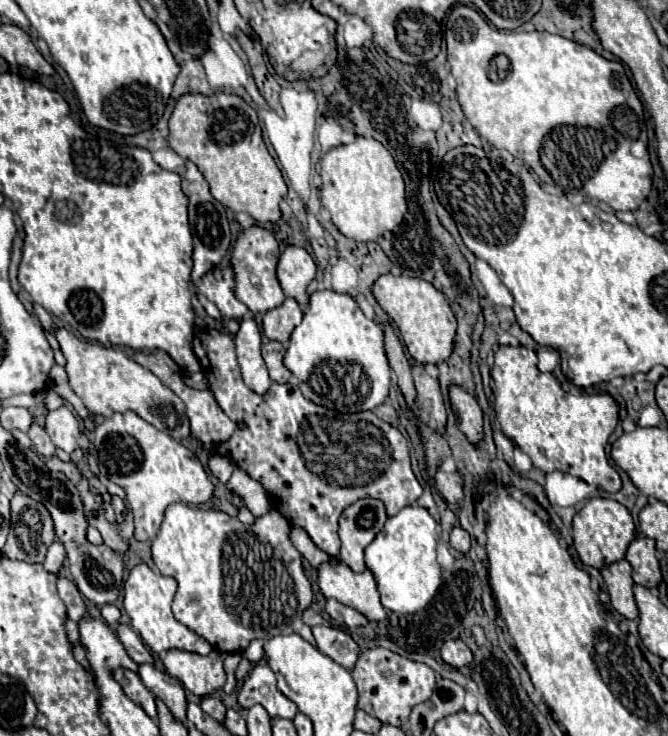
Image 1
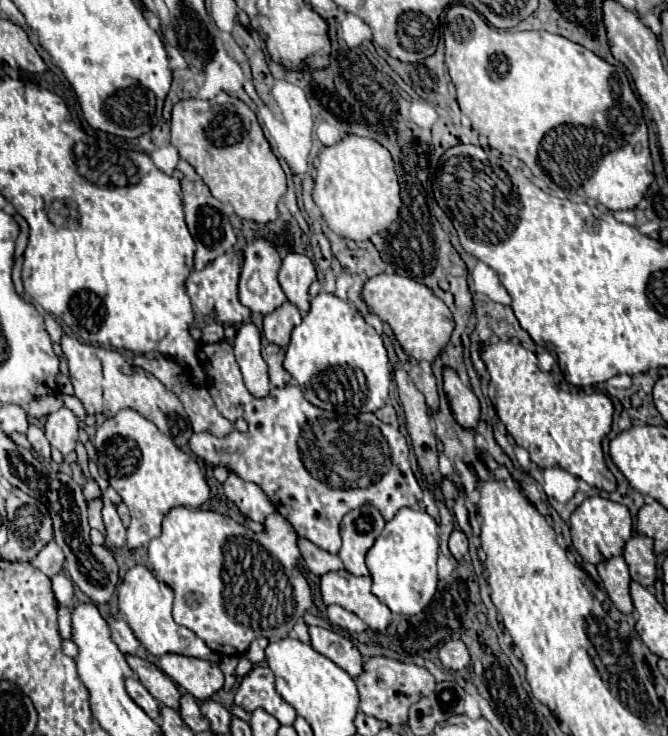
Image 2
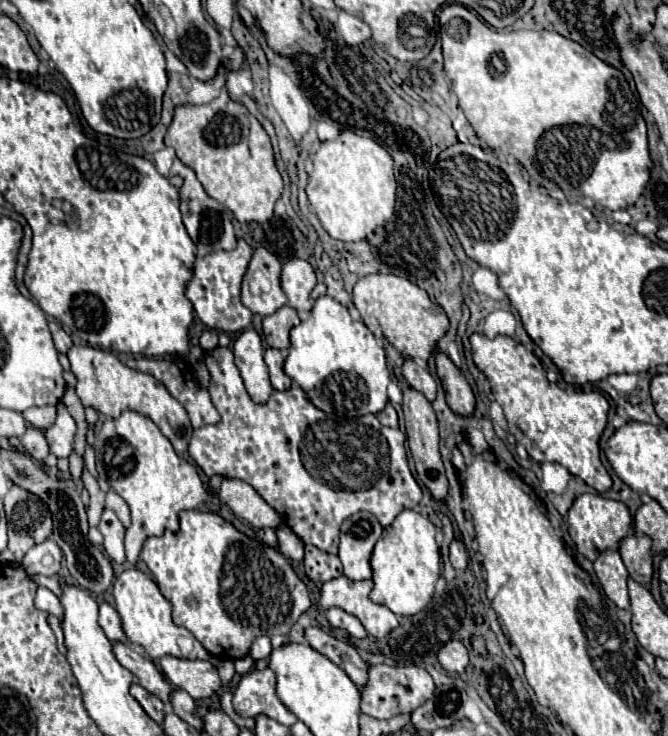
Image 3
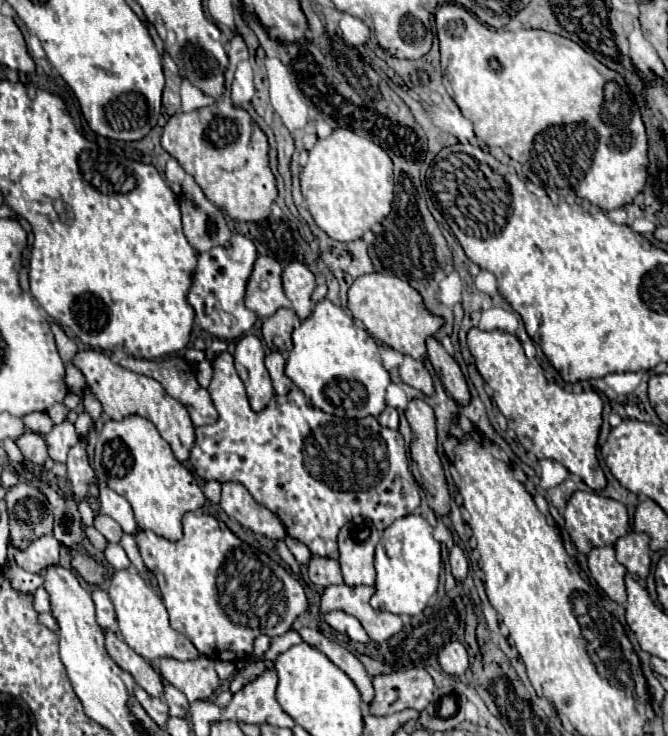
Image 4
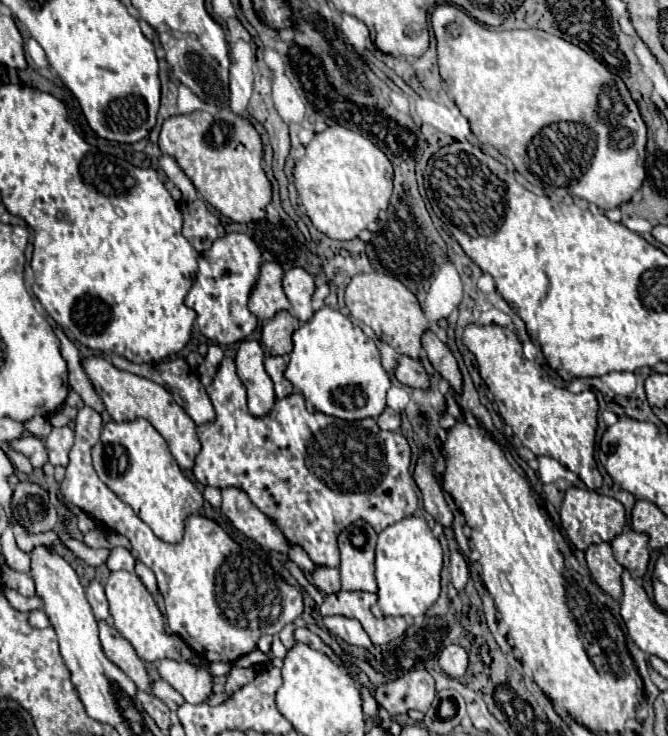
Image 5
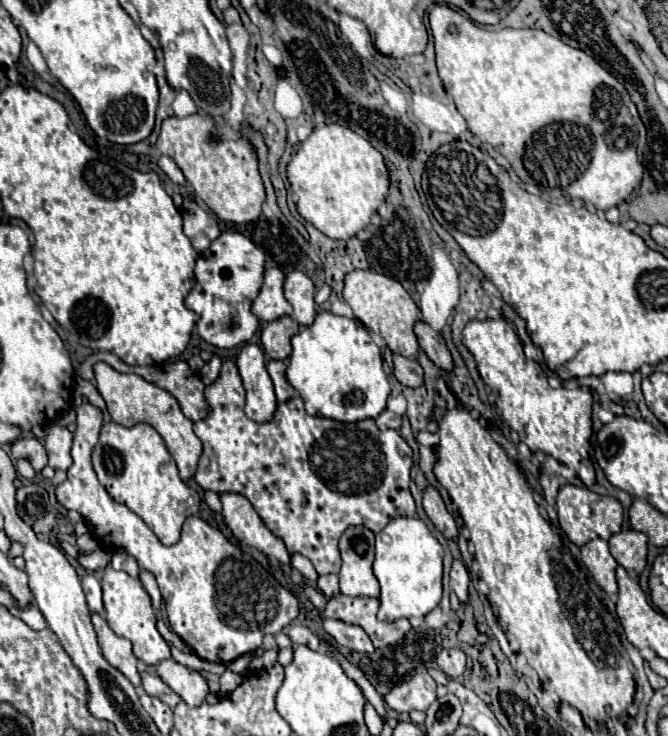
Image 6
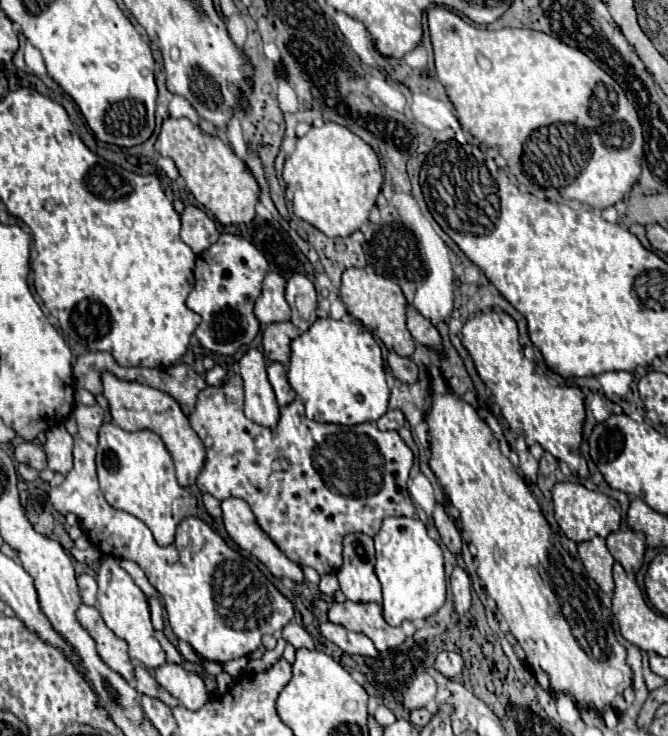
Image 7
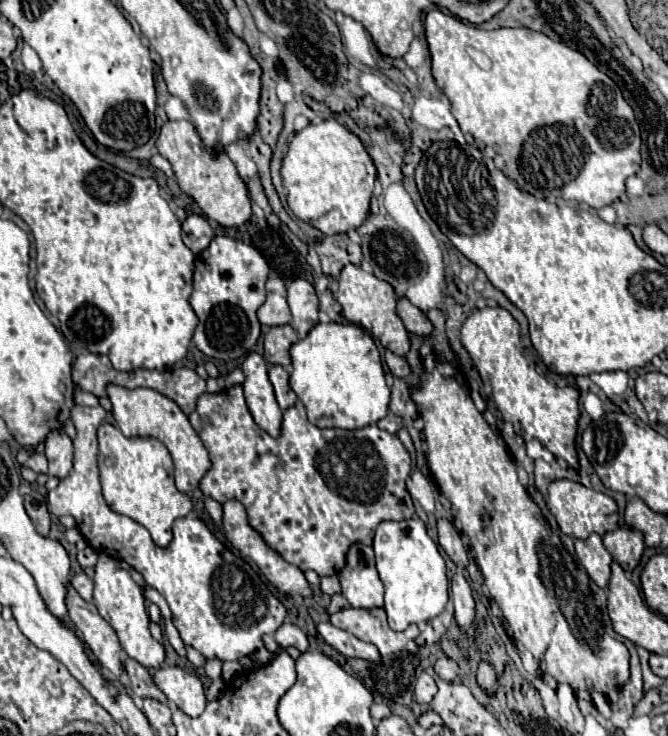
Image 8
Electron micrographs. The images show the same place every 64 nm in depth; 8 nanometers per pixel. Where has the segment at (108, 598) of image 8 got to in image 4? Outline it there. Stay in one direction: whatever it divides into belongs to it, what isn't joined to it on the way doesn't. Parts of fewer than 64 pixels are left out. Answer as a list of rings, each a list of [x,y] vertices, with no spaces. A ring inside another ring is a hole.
[[[134,568],[114,572],[114,576],[110,578],[108,596],[114,604],[116,622],[118,622],[122,638],[134,652],[138,652],[146,660],[152,662],[152,660],[166,658],[166,656],[176,658],[176,660],[196,660],[202,656],[186,634],[182,634],[170,626],[168,610],[166,610],[162,598]]]

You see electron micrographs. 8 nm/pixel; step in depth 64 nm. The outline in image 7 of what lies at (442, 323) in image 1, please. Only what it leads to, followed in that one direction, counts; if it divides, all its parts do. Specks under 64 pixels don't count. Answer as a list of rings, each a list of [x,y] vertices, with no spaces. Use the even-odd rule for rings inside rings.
[[[348,268],[348,272],[344,272],[344,276],[342,276],[340,298],[344,300],[350,316],[376,332],[388,350],[394,350],[400,356],[412,356],[414,354],[416,344],[414,344],[410,330],[406,328],[408,300],[396,282],[392,282],[390,278],[384,278],[376,272],[366,272],[360,268]]]

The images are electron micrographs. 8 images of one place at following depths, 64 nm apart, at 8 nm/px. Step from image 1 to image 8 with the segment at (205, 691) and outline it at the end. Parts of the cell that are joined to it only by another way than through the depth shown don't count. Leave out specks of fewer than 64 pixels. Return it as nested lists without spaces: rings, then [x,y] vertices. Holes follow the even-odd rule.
[[[162,666],[154,672],[156,686],[188,716],[198,716],[206,706],[200,678],[178,666]]]

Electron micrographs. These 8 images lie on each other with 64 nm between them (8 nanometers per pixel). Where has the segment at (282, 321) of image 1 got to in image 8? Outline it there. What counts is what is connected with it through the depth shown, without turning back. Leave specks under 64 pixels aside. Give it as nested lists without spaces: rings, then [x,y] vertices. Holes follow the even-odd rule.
[[[272,326],[264,336],[264,358],[268,364],[280,364],[284,368],[290,366],[290,346],[298,340],[298,332],[290,326]]]

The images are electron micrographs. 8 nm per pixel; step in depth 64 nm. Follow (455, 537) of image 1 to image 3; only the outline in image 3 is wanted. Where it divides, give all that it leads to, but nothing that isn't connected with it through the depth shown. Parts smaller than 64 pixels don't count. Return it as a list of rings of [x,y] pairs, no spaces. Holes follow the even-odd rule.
[[[454,538],[450,544],[450,562],[456,570],[464,570],[468,564],[468,552],[466,552],[466,546],[460,538]]]

